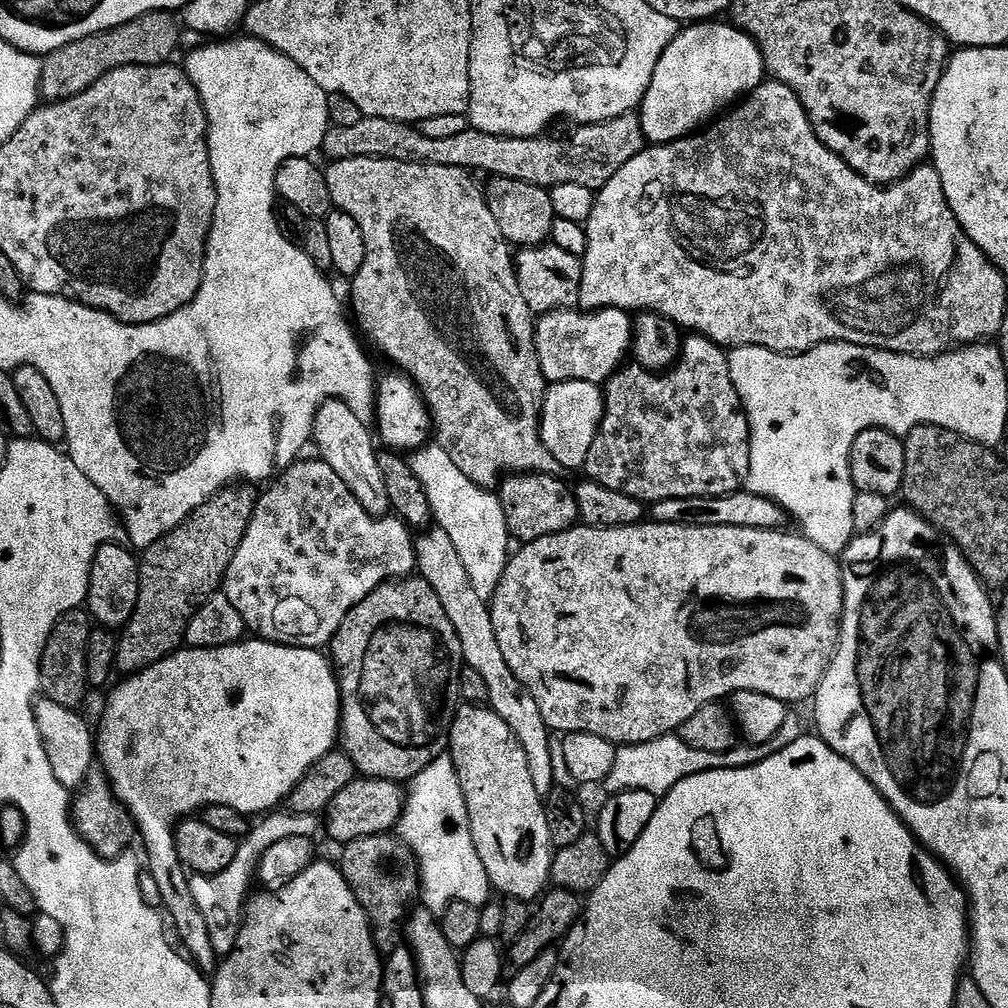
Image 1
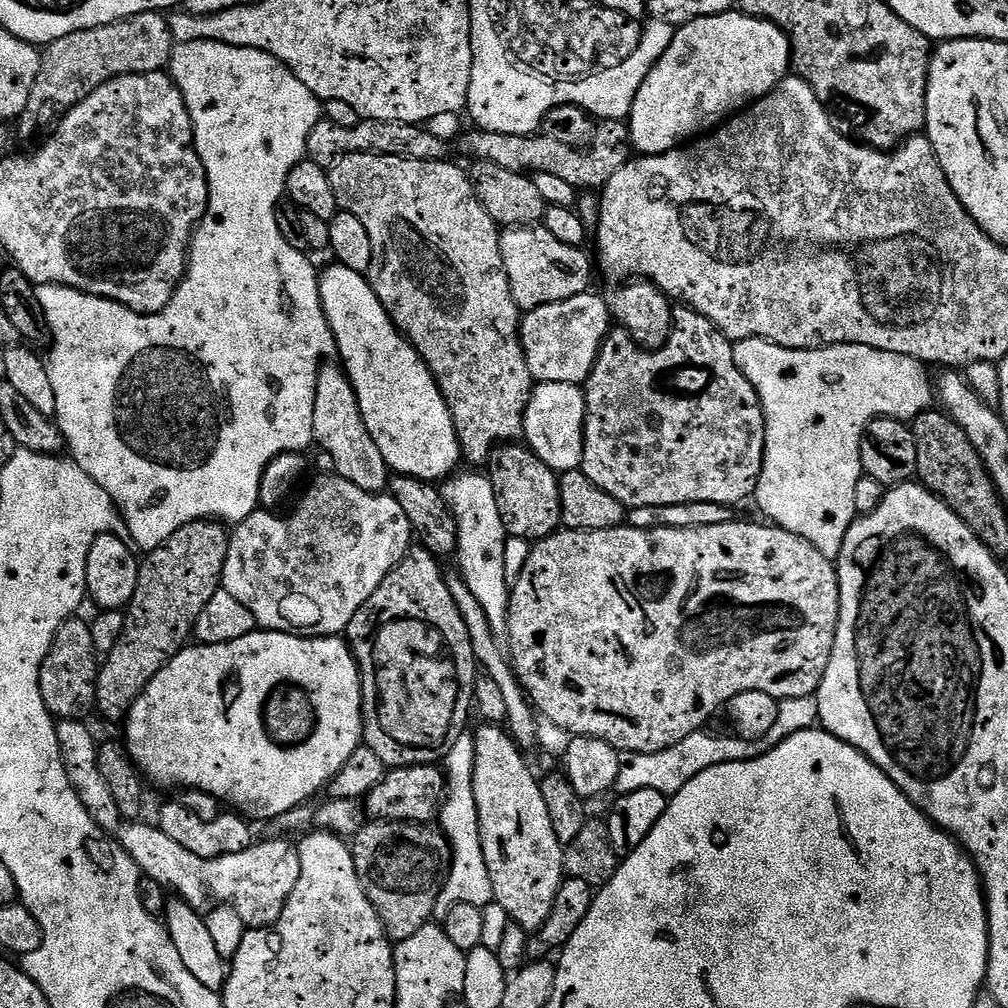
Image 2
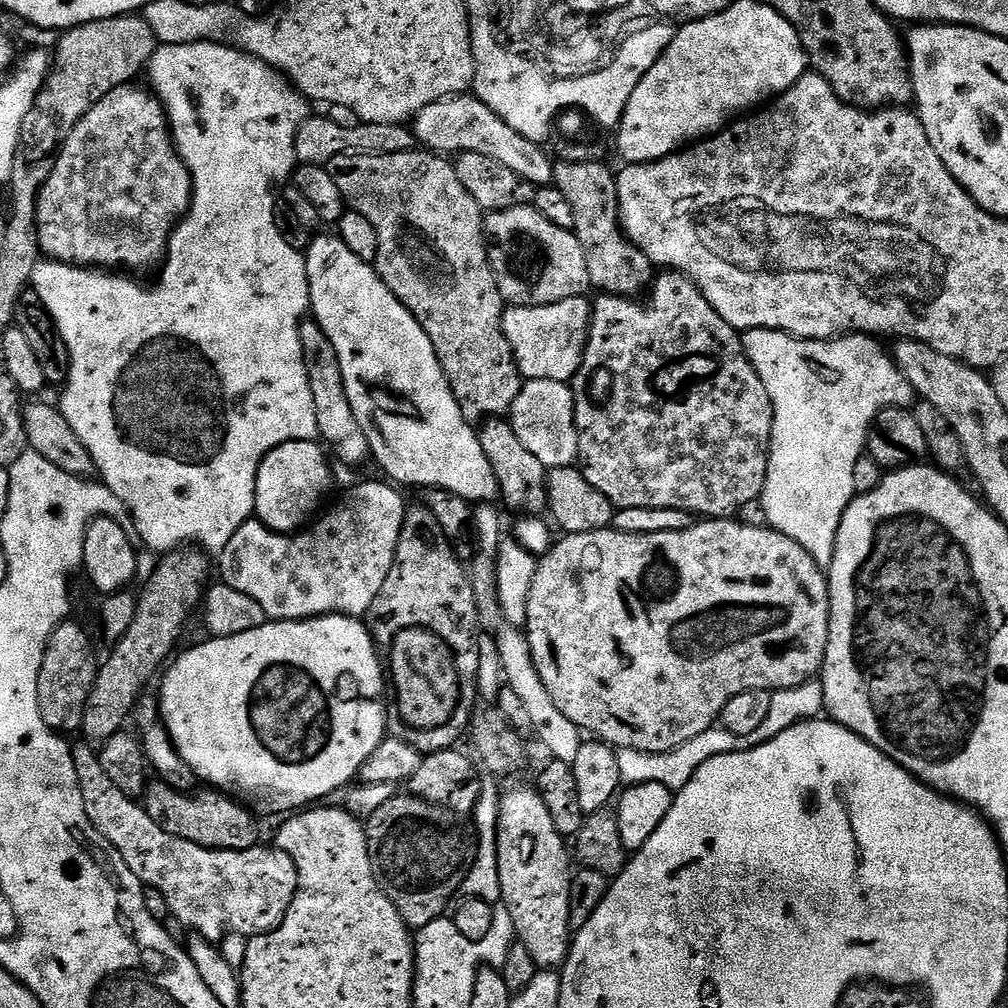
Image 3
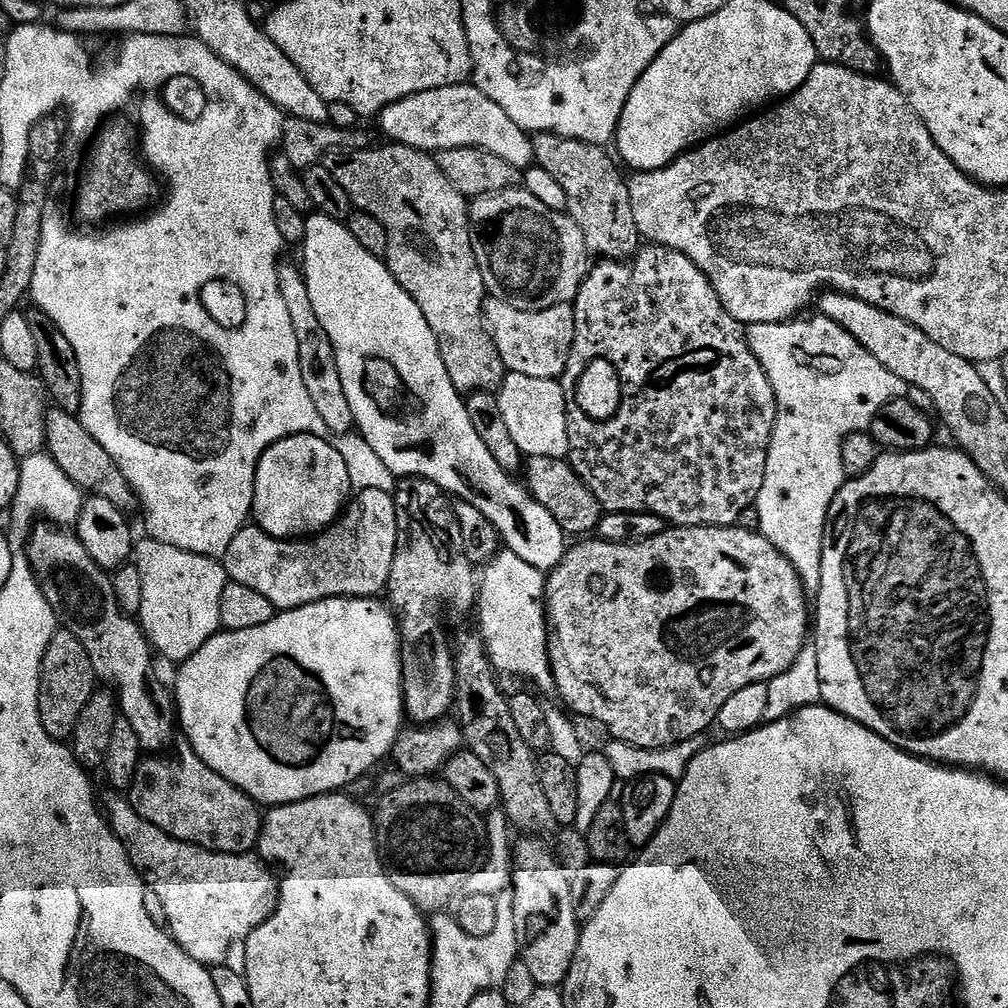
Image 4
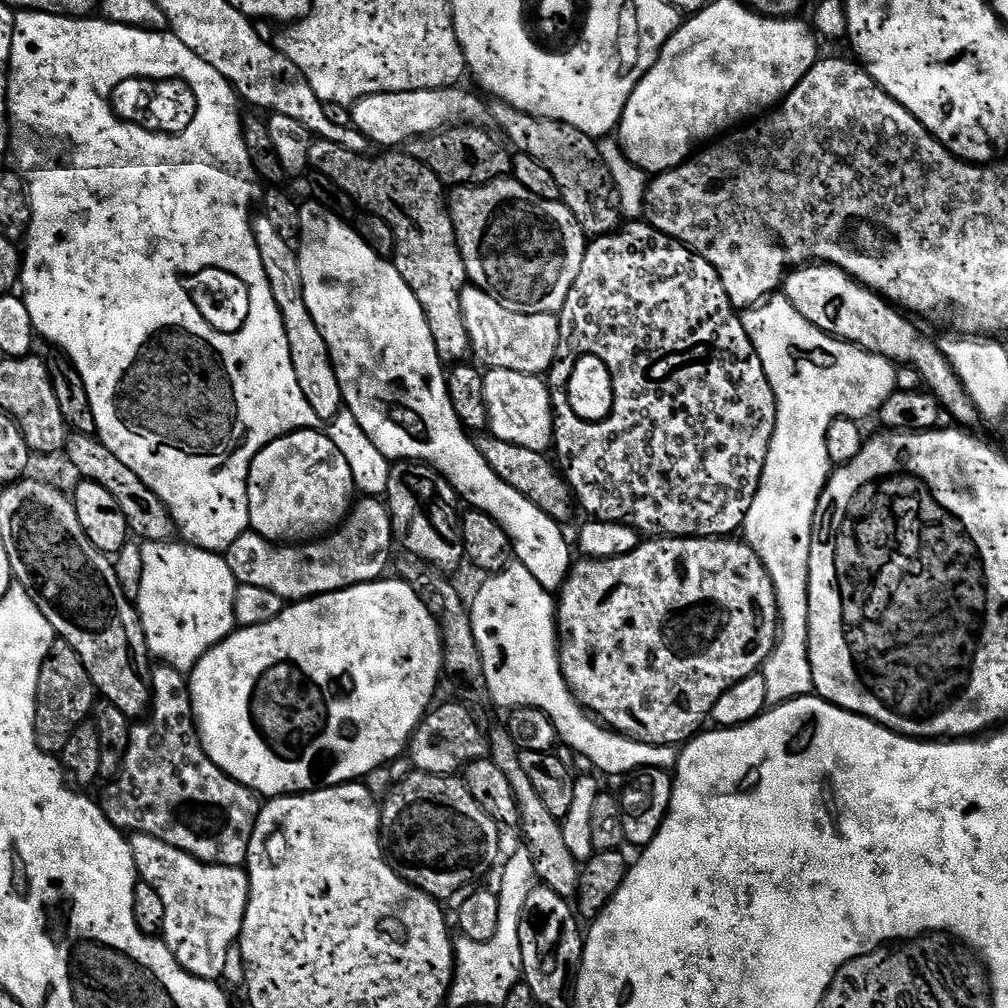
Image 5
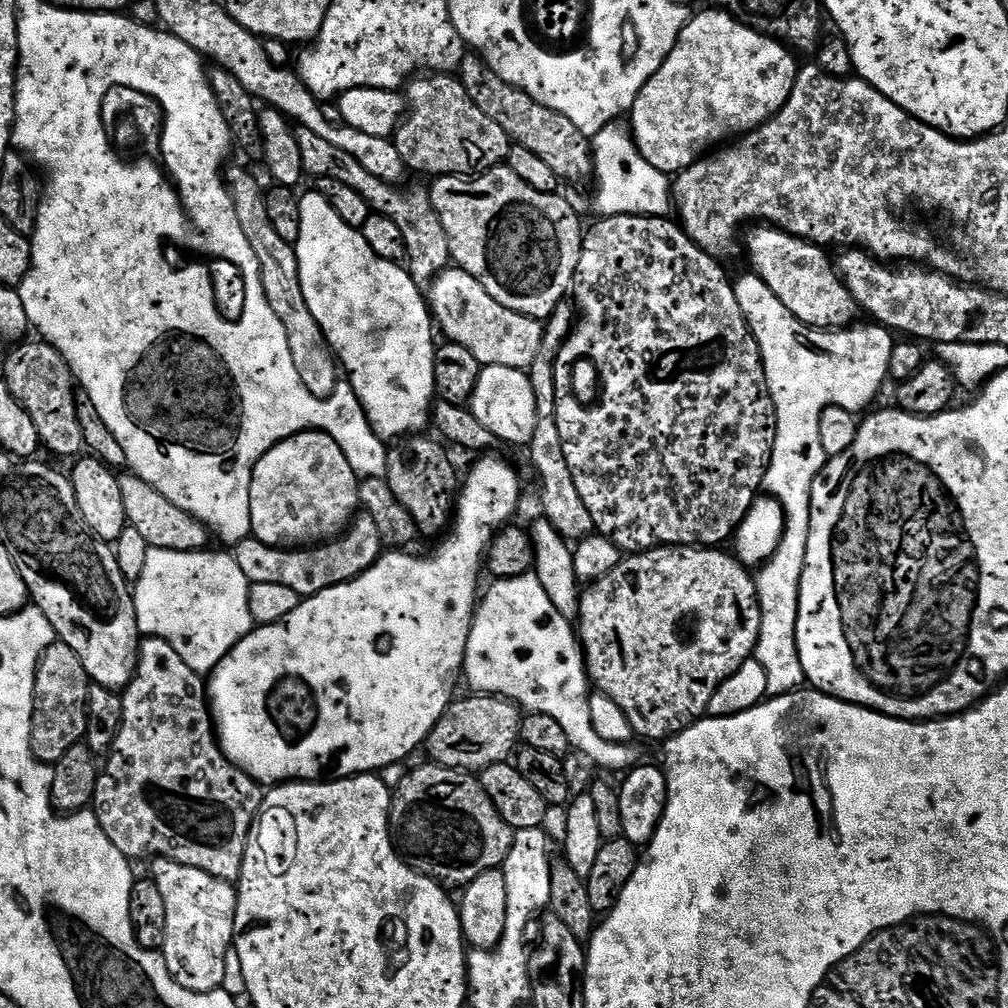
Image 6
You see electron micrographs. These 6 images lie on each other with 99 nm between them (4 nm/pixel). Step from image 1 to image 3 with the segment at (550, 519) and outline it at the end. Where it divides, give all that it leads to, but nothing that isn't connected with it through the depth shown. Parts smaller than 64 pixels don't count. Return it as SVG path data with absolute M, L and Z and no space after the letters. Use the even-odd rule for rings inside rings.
M488 418L479 425L478 435L482 454L486 454L486 462L490 462L490 470L494 470L494 478L500 487L499 499L505 500L516 514L540 514L548 507L548 478L546 469L522 442L518 442L518 434L511 423L504 418Z

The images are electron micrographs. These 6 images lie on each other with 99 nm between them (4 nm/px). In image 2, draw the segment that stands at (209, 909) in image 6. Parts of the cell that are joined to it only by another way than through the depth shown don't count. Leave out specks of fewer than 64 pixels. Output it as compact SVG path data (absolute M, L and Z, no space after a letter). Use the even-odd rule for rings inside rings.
M62 720L56 725L56 734L58 736L58 746L60 747L60 757L64 763L66 774L70 778L70 782L74 786L74 790L78 794L78 798L82 802L82 806L86 810L86 814L90 814L92 821L98 827L105 830L112 830L121 824L121 828L114 832L115 839L126 854L130 854L130 858L140 868L141 873L147 879L158 882L161 888L171 890L173 888L175 895L179 899L187 902L191 908L203 909L204 892L210 899L216 900L217 905L231 906L234 910L238 910L238 918L242 918L245 929L254 928L271 929L278 922L278 918L282 914L282 910L286 906L286 902L290 898L290 894L294 894L294 886L298 886L298 878L302 874L302 862L300 861L300 849L295 843L291 844L288 840L264 840L253 843L252 847L242 850L238 854L226 854L222 858L210 858L203 860L198 858L198 854L190 854L190 850L183 849L178 846L178 842L174 842L174 838L170 838L155 823L144 824L145 822L124 822L114 794L110 790L108 781L100 772L100 759L96 753L98 740L92 737L92 732L87 728L84 720Z

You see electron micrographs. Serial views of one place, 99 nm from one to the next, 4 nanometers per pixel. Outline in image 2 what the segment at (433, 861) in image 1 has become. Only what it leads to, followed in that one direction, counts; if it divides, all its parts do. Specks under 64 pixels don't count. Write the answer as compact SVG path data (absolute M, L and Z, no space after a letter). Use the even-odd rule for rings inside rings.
M461 738L454 742L448 755L442 761L446 773L446 791L438 813L439 831L448 839L448 847L452 849L452 863L446 872L444 887L436 899L435 919L443 922L446 914L454 906L462 902L470 902L470 906L484 909L493 903L490 870L486 870L486 858L482 854L482 838L478 826L478 806L474 802L474 758L476 757L476 742L472 738Z

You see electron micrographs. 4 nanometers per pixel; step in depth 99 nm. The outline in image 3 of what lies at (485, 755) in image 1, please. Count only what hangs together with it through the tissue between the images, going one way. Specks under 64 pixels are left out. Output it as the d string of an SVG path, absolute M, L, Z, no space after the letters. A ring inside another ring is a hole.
M512 788L499 797L496 849L502 907L514 918L516 939L530 950L537 969L556 970L568 958L572 918L573 869L568 869L570 848L550 819L539 791Z

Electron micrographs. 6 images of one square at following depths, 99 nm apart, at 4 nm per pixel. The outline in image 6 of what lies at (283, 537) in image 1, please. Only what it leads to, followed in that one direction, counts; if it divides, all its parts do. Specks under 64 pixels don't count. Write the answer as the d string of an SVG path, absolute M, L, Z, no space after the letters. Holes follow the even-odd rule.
M366 514L357 515L339 538L333 538L319 546L308 546L303 550L271 548L261 540L249 538L240 541L234 548L238 567L246 574L251 585L258 582L274 582L277 586L286 586L289 590L294 590L302 598L360 576L381 554L378 526L374 518Z

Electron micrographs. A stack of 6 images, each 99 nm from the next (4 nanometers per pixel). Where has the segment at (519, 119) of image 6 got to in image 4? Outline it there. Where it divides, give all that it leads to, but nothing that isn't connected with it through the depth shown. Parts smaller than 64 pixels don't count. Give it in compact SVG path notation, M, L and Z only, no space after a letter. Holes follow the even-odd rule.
M537 132L532 136L535 163L554 178L566 193L567 213L582 230L582 238L593 257L605 260L632 259L642 247L638 222L634 222L634 206L630 206L630 190L626 176L616 169L617 161L607 156L598 144L587 144L553 132Z

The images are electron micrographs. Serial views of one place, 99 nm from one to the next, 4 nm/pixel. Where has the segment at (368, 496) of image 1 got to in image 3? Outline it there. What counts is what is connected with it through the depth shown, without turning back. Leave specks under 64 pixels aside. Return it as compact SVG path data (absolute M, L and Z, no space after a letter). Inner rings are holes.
M308 318L301 323L300 341L302 358L310 378L310 394L314 394L314 414L318 418L319 439L327 445L335 459L359 466L364 459L369 459L368 439L366 434L362 434L362 426L358 426L358 418L354 418L354 410L350 410L350 398L346 398L346 386L342 382L342 366L338 366L338 354L315 319Z

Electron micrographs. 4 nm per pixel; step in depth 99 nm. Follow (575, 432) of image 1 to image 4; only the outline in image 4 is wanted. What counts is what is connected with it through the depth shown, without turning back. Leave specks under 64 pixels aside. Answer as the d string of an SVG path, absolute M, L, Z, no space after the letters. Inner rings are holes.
M508 372L498 389L502 418L514 438L514 446L525 457L565 459L568 455L568 415L564 388L559 379L526 378L526 374Z

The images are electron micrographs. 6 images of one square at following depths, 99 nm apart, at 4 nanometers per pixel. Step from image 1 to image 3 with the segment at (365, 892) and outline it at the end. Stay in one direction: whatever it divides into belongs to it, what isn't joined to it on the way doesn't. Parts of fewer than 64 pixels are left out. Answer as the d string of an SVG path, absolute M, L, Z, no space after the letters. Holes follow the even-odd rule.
M411 794L396 795L390 802L386 802L386 806L374 810L374 814L370 814L370 818L364 824L374 878L386 894L386 898L394 902L398 914L409 929L418 930L430 922L441 919L453 903L452 895L463 889L468 870L476 860L476 838L469 825L467 828L464 824L467 823L454 815L445 805L431 804Z

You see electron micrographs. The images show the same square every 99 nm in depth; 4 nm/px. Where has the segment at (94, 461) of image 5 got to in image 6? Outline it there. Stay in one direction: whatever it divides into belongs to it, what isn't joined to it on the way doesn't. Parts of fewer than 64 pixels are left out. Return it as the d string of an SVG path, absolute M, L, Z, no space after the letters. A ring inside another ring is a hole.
M134 474L121 475L119 477L122 490L122 506L126 506L126 518L129 525L142 538L146 538L149 548L161 548L162 550L203 552L209 547L210 533L208 528L198 518L186 514L170 498L158 494L154 486L150 486L142 478Z

